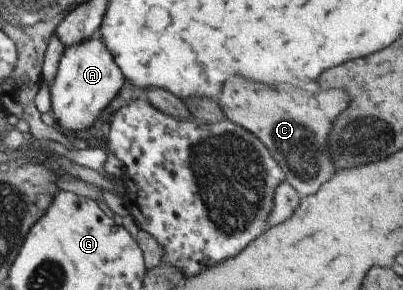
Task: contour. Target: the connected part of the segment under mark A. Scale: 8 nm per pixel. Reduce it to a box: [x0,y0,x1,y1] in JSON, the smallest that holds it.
[50,34,124,132]

